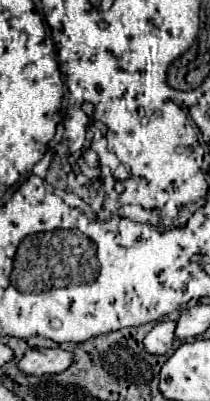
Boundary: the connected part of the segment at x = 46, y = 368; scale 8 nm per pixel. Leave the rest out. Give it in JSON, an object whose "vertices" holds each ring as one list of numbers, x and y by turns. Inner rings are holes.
{"vertices":[[54,347,54,349,26,349,24,357,18,361,18,369,28,375,60,373,72,363,72,353]]}

